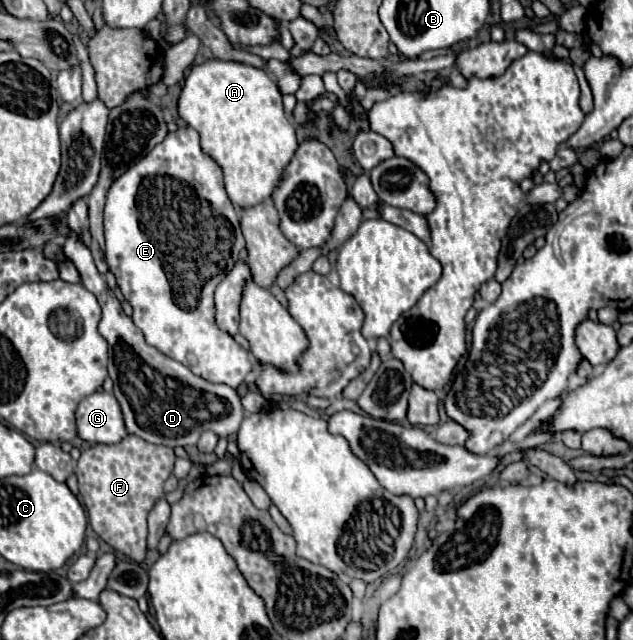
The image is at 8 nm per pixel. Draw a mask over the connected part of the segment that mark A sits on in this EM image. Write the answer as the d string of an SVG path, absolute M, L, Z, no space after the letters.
M215 57L193 65L185 77L185 85L179 97L179 115L201 135L201 147L205 153L221 165L227 195L235 205L251 207L271 197L283 167L291 161L297 149L297 137L293 123L285 117L281 93L265 69L257 69L239 61L221 61Z

